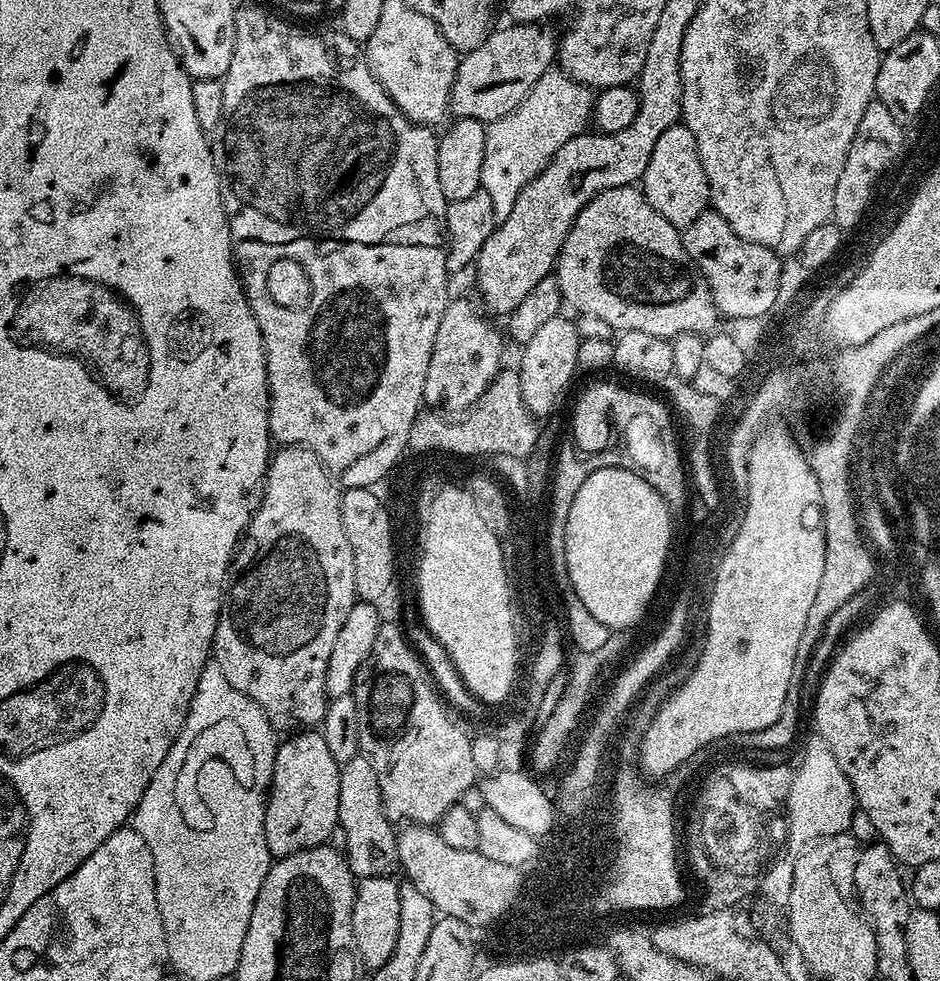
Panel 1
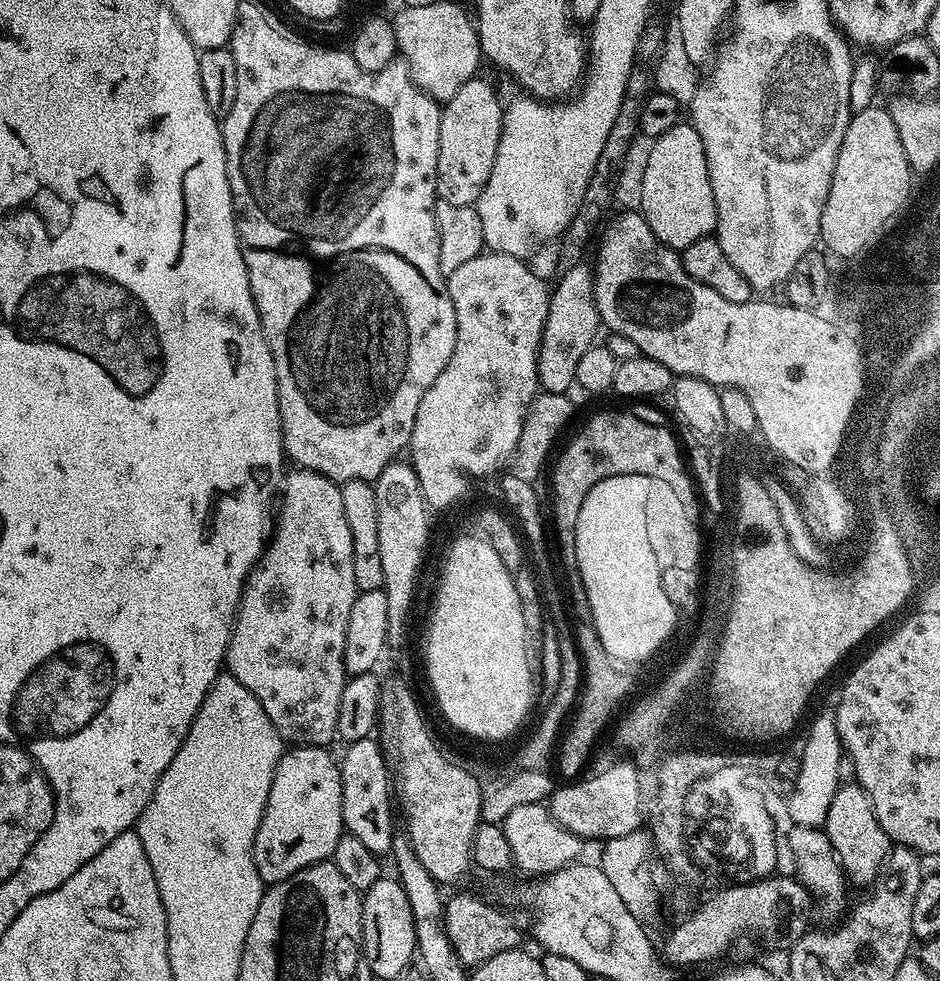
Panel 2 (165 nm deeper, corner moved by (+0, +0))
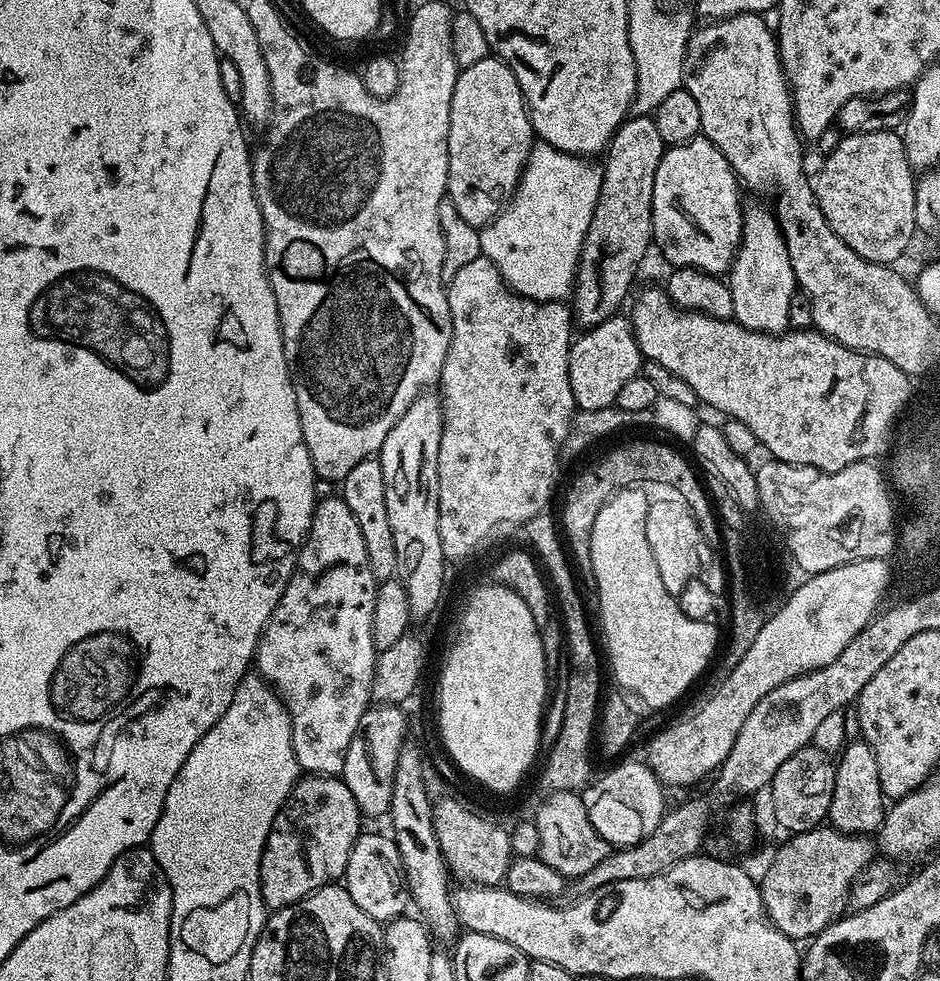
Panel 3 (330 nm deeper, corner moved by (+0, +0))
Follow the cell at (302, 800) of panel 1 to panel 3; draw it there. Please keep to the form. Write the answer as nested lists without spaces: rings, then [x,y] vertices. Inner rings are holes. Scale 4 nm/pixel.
[[[301,775],[292,787],[292,794],[288,801],[274,818],[268,835],[268,845],[265,846],[262,854],[260,893],[264,899],[265,909],[285,908],[306,898],[322,885],[339,881],[346,870],[350,850],[362,833],[360,823],[362,817],[358,810],[358,802],[354,802],[354,794],[350,794],[343,779],[335,776]]]

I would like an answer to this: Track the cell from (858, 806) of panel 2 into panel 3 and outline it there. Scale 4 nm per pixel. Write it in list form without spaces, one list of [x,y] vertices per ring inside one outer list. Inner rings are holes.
[[[863,739],[854,740],[845,743],[835,761],[833,797],[830,798],[826,820],[831,827],[840,832],[862,836],[875,833],[879,829],[886,811],[886,797],[882,790],[882,782],[878,778],[878,762],[874,759],[874,750],[864,743]]]

